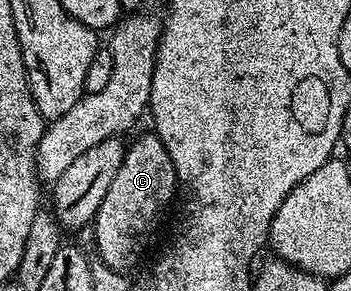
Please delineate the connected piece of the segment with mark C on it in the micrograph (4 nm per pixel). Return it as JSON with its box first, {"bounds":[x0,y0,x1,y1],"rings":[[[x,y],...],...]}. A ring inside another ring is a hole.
{"bounds":[91,134,178,272],"rings":[[[155,134],[141,136],[126,147],[125,157],[119,166],[119,174],[107,190],[107,198],[99,206],[91,225],[93,236],[97,239],[100,261],[117,272],[125,272],[137,264],[137,259],[148,246],[148,236],[161,224],[165,207],[173,200],[173,191],[178,191],[175,166],[167,146]]]}

